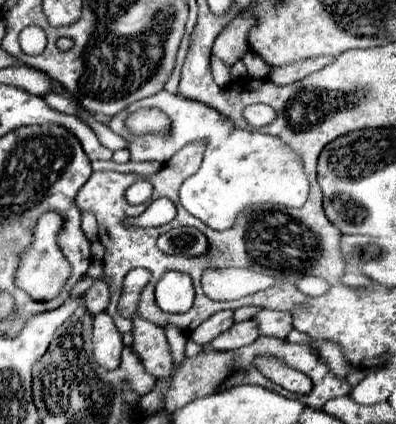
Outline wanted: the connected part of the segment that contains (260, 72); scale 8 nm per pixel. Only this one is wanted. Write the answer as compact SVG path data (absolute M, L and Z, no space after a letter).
M248 52L244 58L252 58L252 78L266 78L270 72L270 66L266 62L262 62L262 58L258 58L258 54Z

